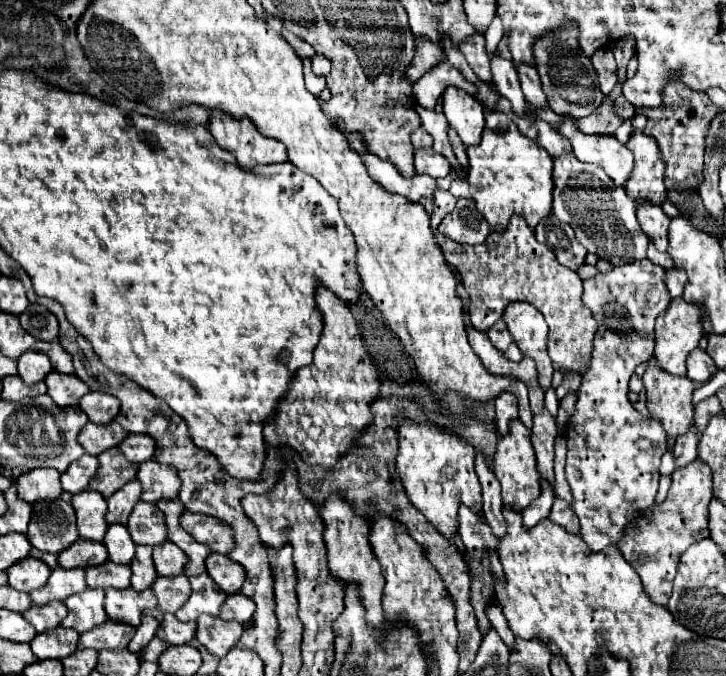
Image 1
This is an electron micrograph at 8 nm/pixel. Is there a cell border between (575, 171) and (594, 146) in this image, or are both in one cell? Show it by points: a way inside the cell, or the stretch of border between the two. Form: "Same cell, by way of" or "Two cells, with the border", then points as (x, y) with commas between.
Two cells, with the border (573, 154), (582, 163), (601, 167), (617, 186), (625, 188)

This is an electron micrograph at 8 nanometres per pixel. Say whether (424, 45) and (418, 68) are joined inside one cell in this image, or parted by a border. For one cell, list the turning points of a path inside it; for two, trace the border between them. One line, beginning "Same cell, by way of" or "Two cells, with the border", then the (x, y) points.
Same cell, by way of (426, 58)

